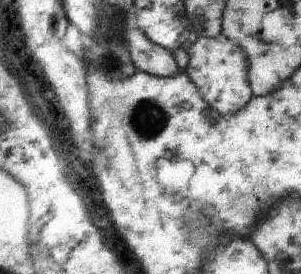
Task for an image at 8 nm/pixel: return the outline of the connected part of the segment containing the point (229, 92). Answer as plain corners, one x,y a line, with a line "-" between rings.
224,33
216,37
200,36
186,49
189,57
184,71
199,89
200,95
218,113
229,116
240,111
253,96
247,77
249,63
244,51

